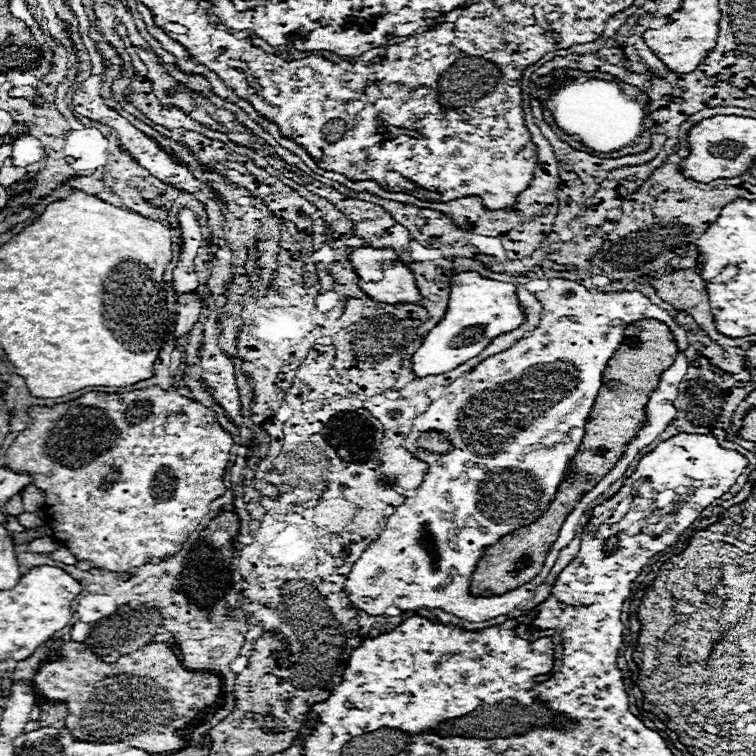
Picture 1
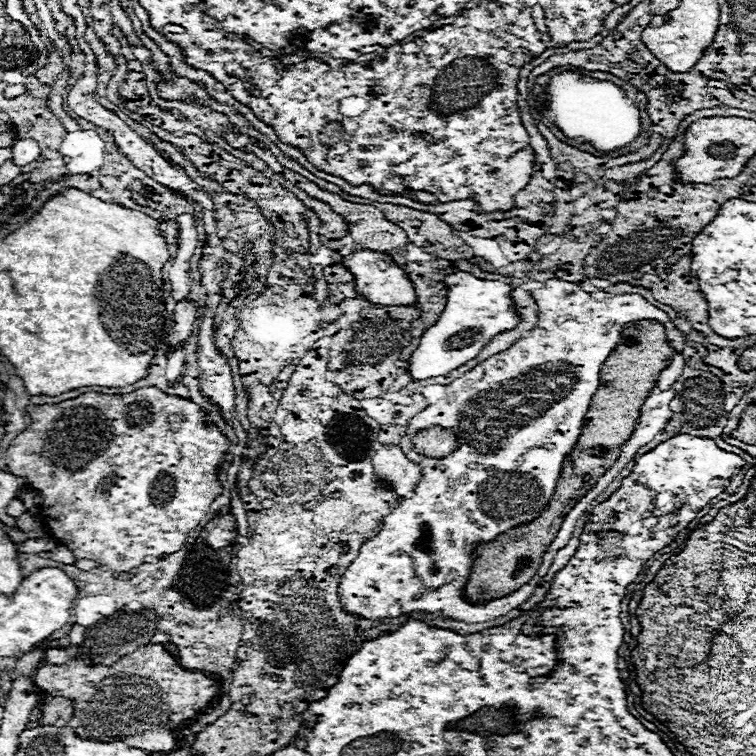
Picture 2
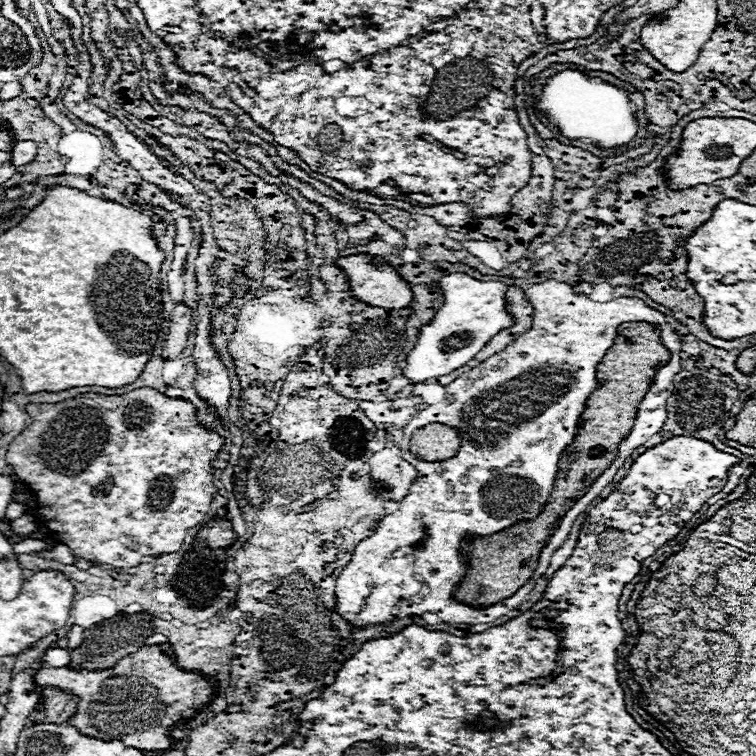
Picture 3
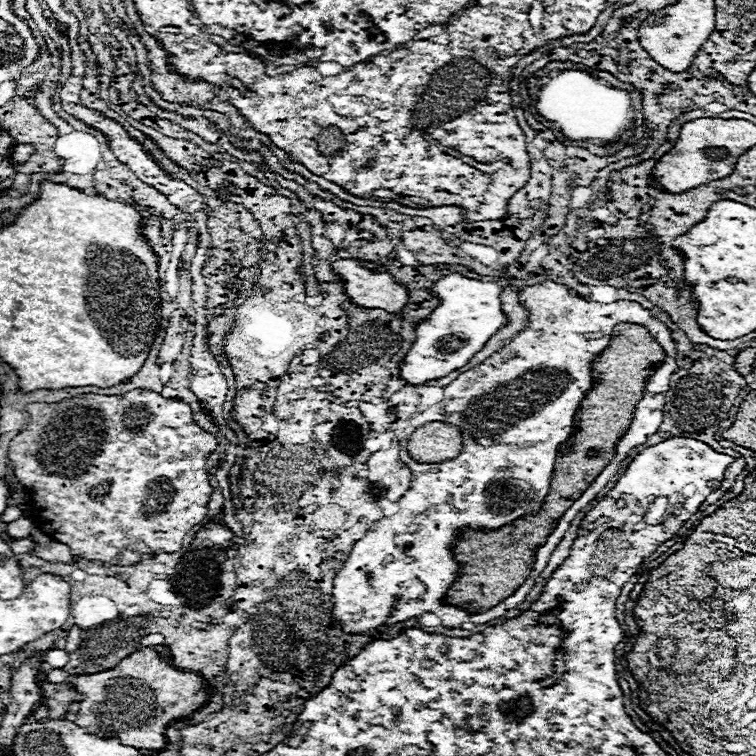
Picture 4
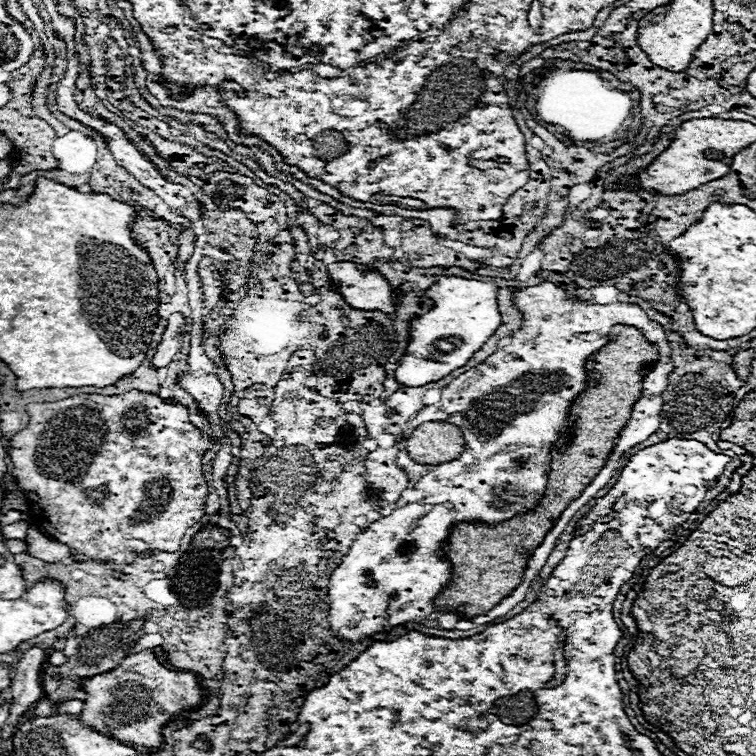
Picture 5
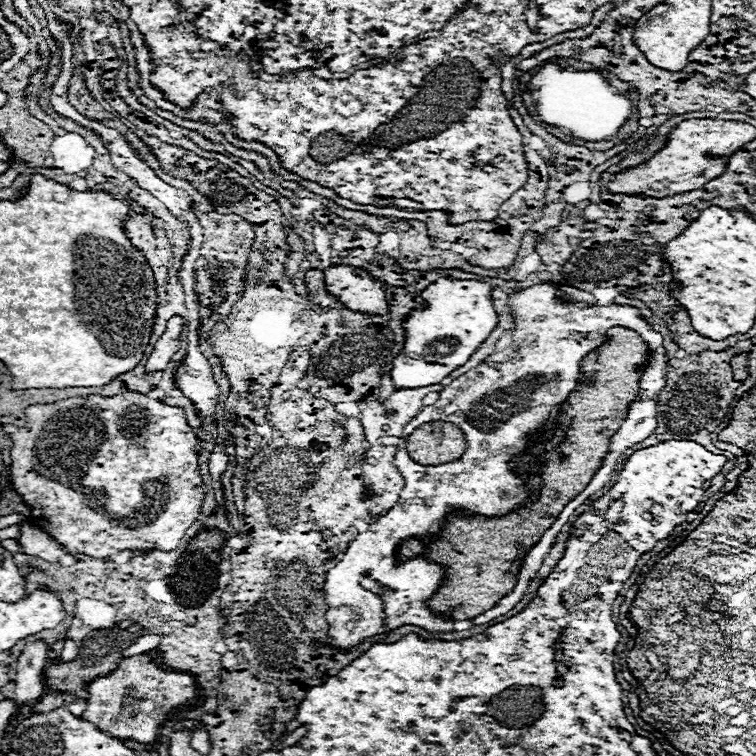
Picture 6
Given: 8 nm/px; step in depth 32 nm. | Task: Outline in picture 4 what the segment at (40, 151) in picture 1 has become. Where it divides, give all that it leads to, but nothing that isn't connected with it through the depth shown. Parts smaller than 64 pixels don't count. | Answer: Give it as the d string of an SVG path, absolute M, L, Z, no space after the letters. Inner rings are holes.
M18 144L14 150L12 150L12 164L24 164L28 162L28 158L34 154L34 146L32 144Z

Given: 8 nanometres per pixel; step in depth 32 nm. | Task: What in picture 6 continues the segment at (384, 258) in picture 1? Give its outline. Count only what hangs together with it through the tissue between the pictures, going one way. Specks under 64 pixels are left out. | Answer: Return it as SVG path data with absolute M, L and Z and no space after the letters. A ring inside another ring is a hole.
M348 264L328 266L324 270L326 290L340 298L340 302L356 312L366 314L388 314L386 286L372 278L366 270Z

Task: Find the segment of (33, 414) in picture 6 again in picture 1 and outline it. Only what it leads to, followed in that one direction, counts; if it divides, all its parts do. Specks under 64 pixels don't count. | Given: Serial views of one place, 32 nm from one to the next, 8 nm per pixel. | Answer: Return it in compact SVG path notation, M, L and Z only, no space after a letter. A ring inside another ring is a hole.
M150 386L134 392L116 392L116 394L104 394L104 392L88 392L76 400L56 404L56 406L32 406L28 408L28 414L32 416L34 424L24 430L14 444L6 450L6 466L18 470L18 472L28 472L32 476L32 484L42 488L46 492L46 514L48 524L54 530L54 536L60 540L62 546L70 548L72 554L78 560L88 560L94 562L96 568L106 570L106 572L128 572L130 568L138 568L146 564L150 558L168 558L174 556L182 550L182 544L190 538L190 534L198 528L202 518L208 514L208 508L212 500L220 498L226 492L224 486L224 472L230 462L230 450L234 446L232 434L228 434L216 420L214 412L182 394L176 390L162 390L160 386Z

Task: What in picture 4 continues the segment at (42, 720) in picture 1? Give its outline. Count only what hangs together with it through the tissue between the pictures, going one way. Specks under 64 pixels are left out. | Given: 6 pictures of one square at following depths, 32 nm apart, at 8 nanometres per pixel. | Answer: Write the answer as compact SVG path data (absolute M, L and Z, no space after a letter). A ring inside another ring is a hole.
M42 684L42 694L44 694L44 704L48 706L48 718L58 720L70 714L68 704L80 702L80 694L70 692L66 686L60 684Z

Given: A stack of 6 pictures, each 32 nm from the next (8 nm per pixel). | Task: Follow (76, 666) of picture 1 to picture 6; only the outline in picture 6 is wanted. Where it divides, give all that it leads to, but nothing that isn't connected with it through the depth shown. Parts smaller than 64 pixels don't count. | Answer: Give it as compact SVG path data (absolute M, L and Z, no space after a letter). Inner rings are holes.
M144 652L120 662L112 674L96 678L86 686L90 698L86 700L86 710L82 720L92 722L98 730L110 734L112 738L134 740L138 744L154 746L160 738L162 724L180 708L194 706L200 700L200 690L194 676L176 670L160 668L154 658Z

